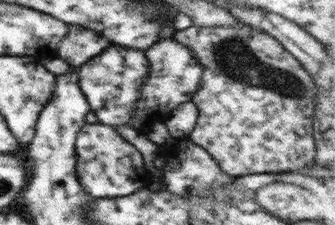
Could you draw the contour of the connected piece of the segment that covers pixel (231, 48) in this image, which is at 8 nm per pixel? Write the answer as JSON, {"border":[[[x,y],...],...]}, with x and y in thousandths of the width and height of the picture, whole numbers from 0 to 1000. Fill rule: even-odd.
{"border":[[[734,111],[591,120],[528,133],[513,164],[552,200],[603,293],[597,396],[570,453],[591,480],[591,529],[561,613],[606,653],[672,773],[704,782],[890,764],[940,733],[943,631],[934,520],[949,391],[931,338],[833,182],[776,129]]]}

